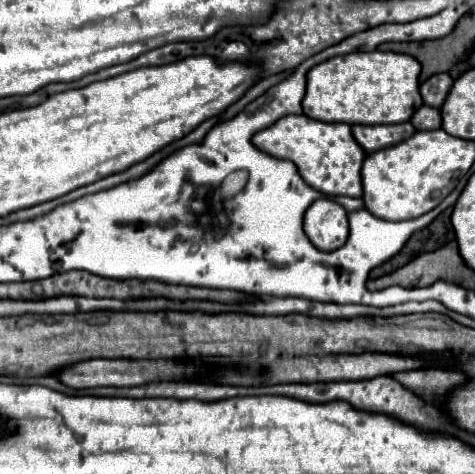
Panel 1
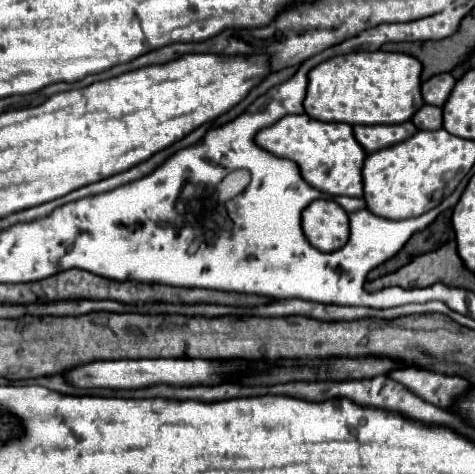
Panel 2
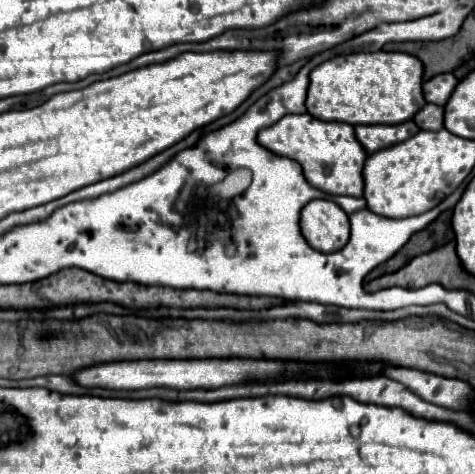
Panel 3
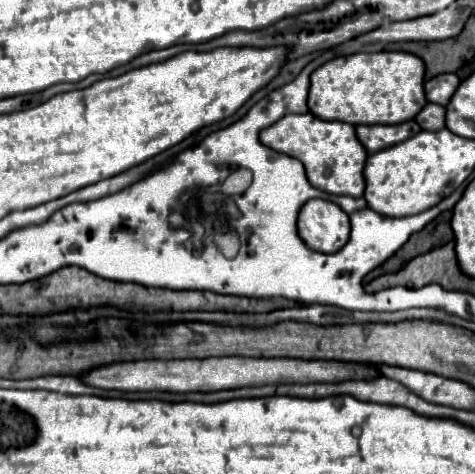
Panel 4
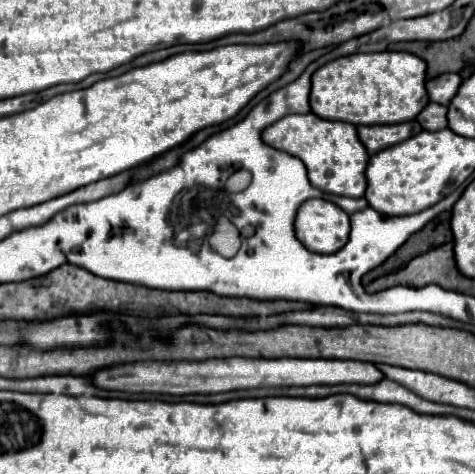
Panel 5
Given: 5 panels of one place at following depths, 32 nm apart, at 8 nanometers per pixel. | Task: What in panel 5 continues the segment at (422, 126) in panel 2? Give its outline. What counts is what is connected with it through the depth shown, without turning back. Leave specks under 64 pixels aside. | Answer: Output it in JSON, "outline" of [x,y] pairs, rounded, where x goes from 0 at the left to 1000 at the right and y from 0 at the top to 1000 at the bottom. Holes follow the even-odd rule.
{"outline":[[[905,215],[905,219],[876,245],[876,253],[884,257],[884,266],[888,266],[893,274],[931,274],[931,270],[943,266],[943,257],[939,257],[939,236],[943,236],[939,224]]]}

